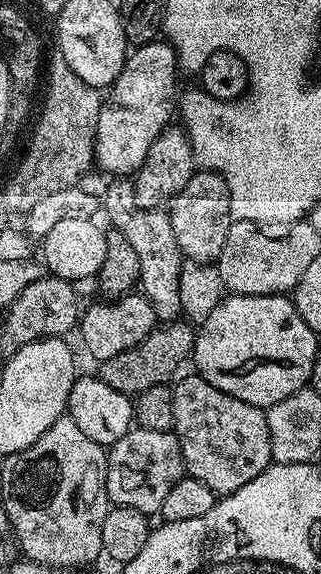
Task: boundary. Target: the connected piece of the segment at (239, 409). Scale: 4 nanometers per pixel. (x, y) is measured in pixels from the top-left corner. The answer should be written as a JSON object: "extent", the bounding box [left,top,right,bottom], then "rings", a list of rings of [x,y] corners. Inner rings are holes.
{"extent":[172,373,273,496],"rings":[[[191,373],[172,386],[172,430],[182,448],[184,469],[187,477],[202,480],[218,496],[233,494],[273,465],[268,415],[261,407],[214,388],[199,373]]]}

